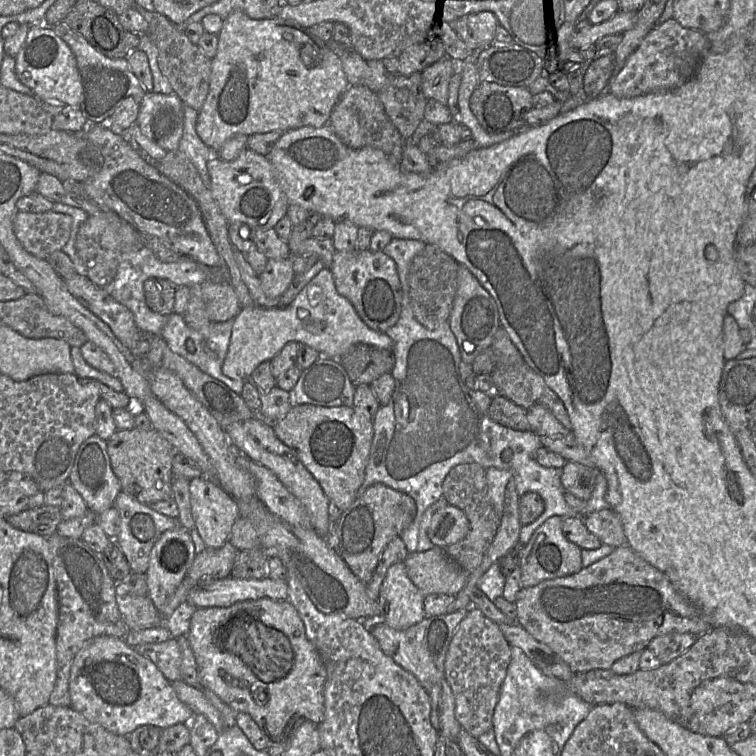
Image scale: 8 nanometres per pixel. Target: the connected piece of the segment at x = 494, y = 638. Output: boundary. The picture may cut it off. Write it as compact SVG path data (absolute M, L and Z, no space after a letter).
M468 609L458 625L445 659L445 679L455 699L455 715L462 729L479 738L493 730L493 713L511 661L511 645L499 625L479 609Z

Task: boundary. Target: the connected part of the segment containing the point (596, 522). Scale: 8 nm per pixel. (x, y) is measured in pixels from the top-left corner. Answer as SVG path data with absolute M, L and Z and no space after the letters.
M603 508L580 516L590 532L599 540L614 548L627 545L627 537L618 514L610 508Z

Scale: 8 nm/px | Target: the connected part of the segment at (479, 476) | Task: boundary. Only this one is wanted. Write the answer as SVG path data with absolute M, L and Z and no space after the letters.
M477 463L455 466L443 481L443 497L450 505L461 509L469 520L469 531L459 542L444 548L449 558L468 574L473 573L482 563L484 556L498 531L500 520L488 494L486 469Z

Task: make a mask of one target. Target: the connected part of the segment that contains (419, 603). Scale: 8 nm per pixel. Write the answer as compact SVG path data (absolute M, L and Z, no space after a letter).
M405 563L393 564L380 589L381 616L378 620L396 630L405 630L426 617L423 599L423 594L408 576Z

